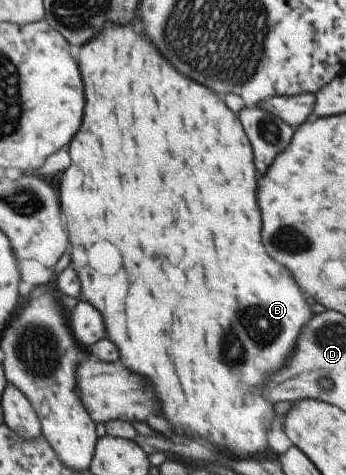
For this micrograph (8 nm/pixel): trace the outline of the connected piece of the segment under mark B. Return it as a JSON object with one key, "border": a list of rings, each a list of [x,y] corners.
{"border":[[[105,22],[101,32],[79,48],[77,66],[83,80],[85,108],[81,128],[71,138],[67,148],[71,166],[61,174],[63,180],[59,178],[59,204],[69,226],[71,266],[77,270],[81,296],[103,314],[105,336],[119,348],[123,366],[147,376],[153,382],[155,394],[161,402],[161,414],[173,426],[173,430],[183,434],[197,434],[235,454],[255,454],[267,448],[265,428],[273,418],[271,406],[259,394],[263,374],[267,376],[279,370],[287,354],[293,350],[295,338],[311,316],[311,310],[291,274],[263,252],[259,240],[261,220],[255,200],[255,168],[251,166],[249,140],[237,116],[215,92],[189,80],[187,76],[183,78],[183,74],[179,74],[141,32],[135,32],[131,24],[117,26],[113,22]]]}

